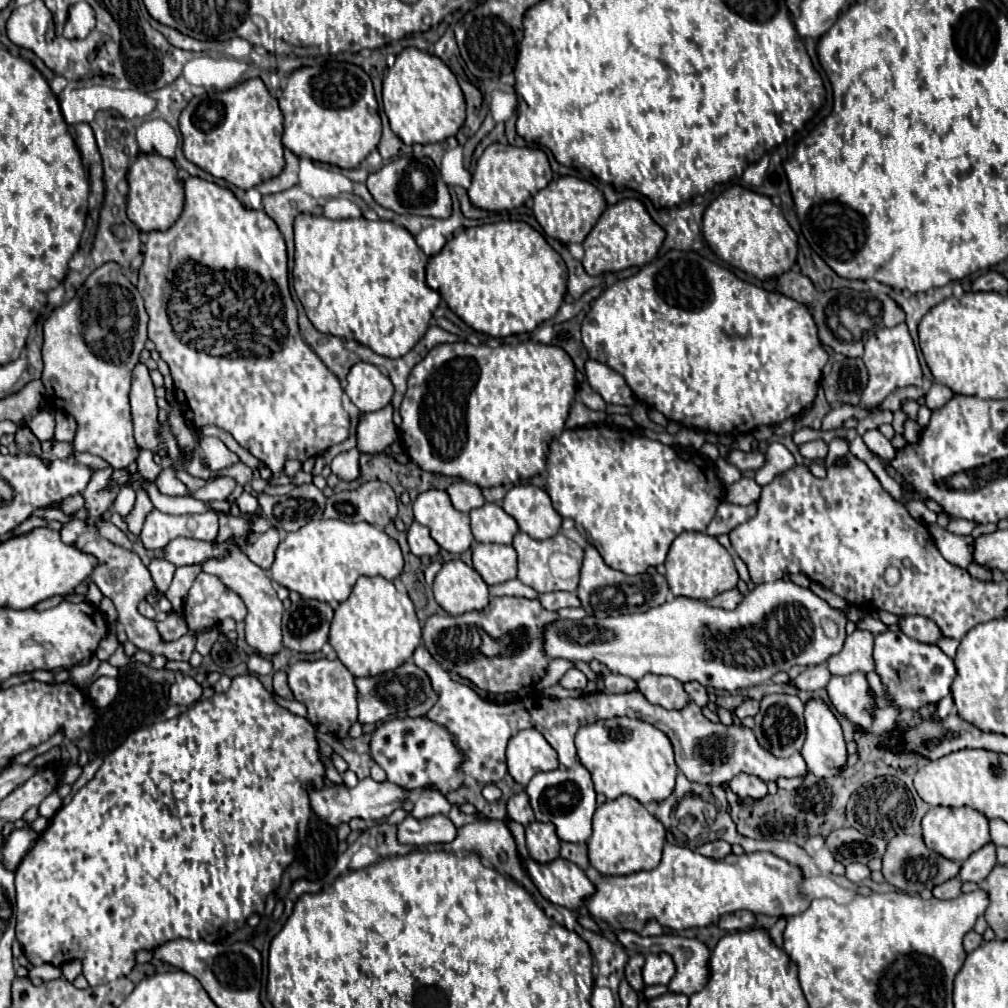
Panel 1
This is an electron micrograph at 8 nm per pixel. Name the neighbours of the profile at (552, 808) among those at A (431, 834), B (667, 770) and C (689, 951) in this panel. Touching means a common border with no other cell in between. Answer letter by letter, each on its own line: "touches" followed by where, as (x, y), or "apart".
A: apart
B: touches (590, 775)
C: apart

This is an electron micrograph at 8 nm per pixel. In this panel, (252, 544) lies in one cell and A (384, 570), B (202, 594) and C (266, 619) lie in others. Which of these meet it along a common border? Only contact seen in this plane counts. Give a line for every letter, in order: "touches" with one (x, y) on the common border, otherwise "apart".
A: touches (274, 554)
B: apart
C: touches (252, 561)

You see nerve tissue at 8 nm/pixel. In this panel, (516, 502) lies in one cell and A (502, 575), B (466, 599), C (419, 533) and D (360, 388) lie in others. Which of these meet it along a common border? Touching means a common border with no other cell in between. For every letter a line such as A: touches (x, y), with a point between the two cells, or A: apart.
A: apart
B: apart
C: apart
D: apart

